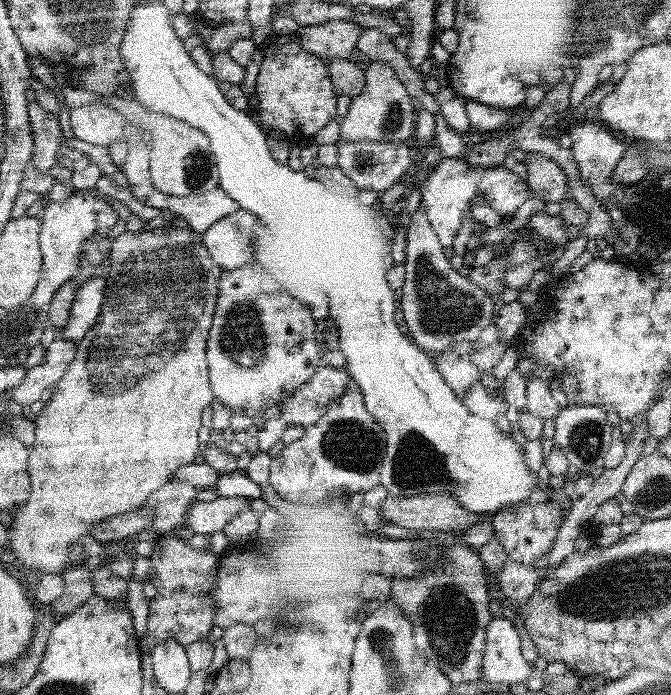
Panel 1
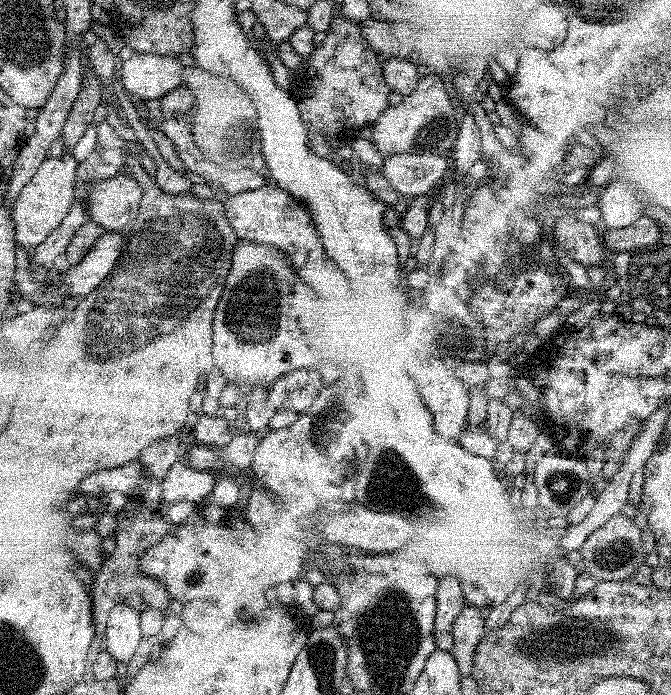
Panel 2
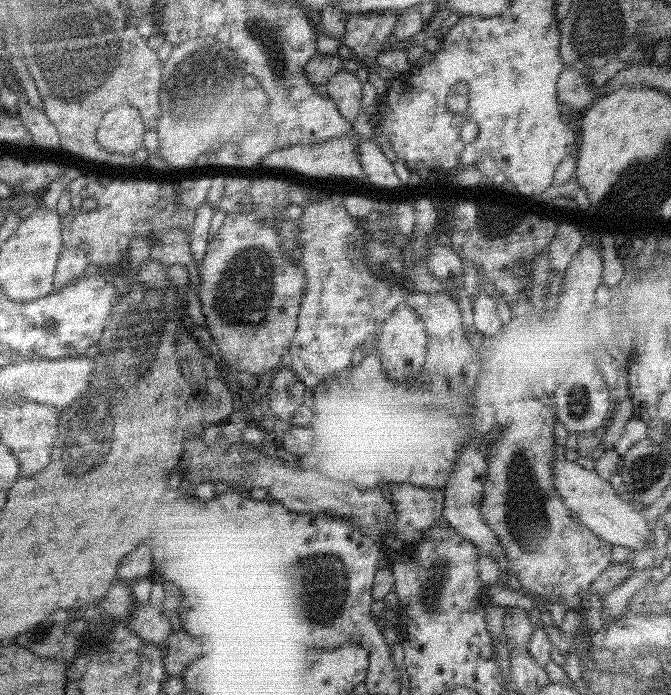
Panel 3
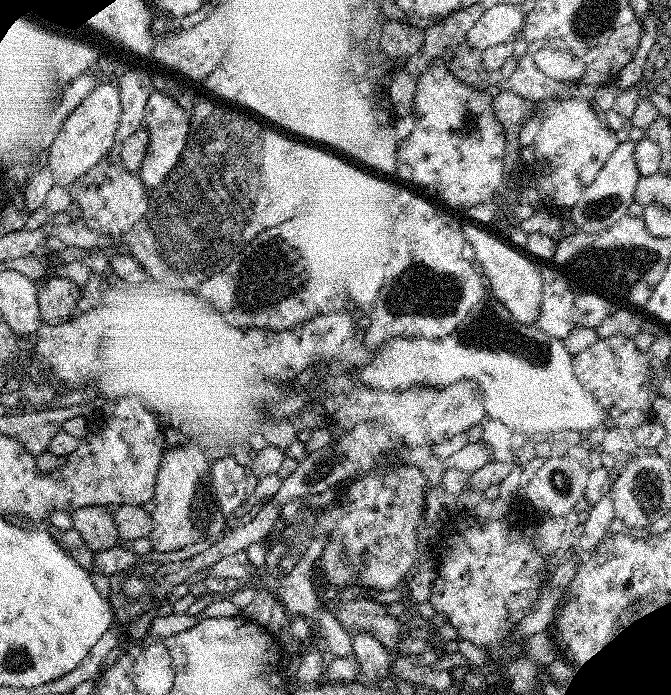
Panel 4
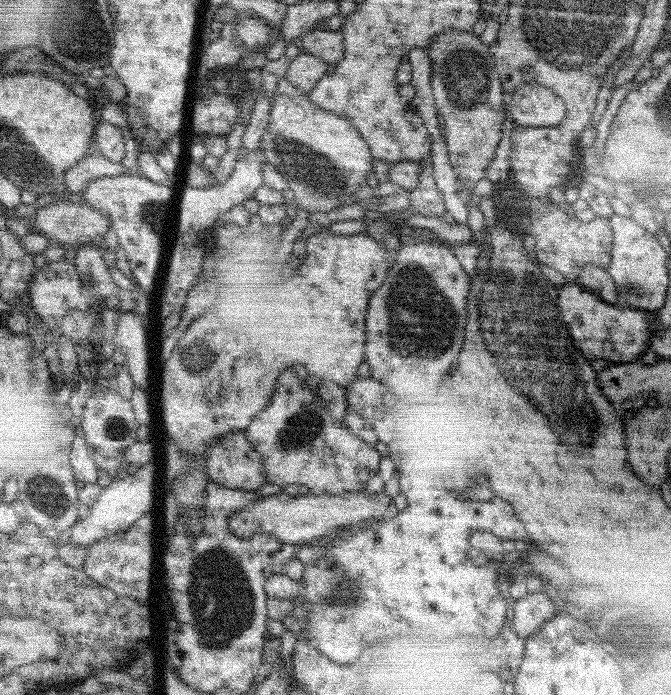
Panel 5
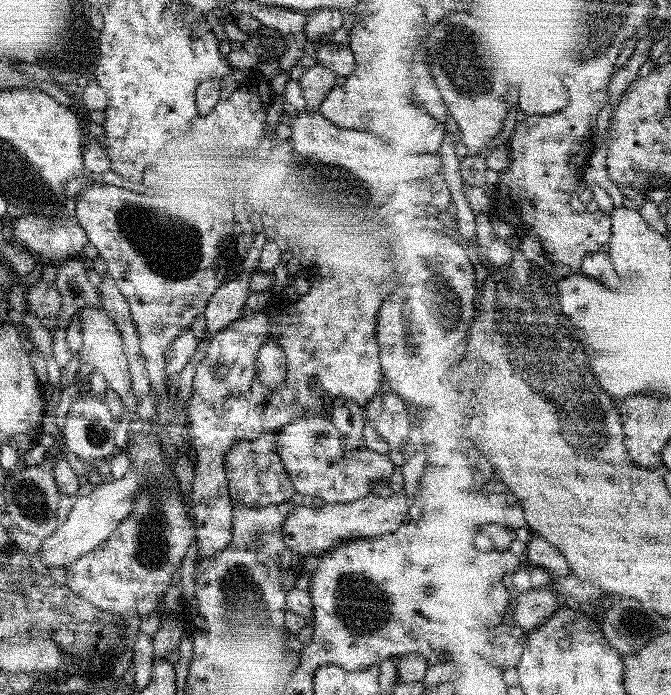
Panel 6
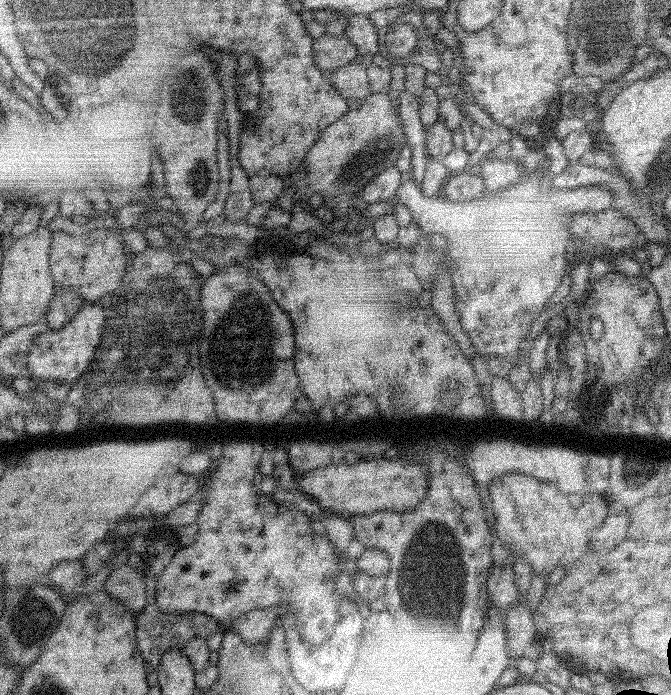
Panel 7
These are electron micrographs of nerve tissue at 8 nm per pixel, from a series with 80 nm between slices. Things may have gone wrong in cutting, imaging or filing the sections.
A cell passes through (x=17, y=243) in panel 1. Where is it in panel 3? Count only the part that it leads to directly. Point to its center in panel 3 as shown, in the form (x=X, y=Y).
(x=25, y=268)

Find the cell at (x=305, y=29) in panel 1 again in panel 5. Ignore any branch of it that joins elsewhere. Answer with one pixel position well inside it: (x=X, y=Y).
(x=328, y=44)

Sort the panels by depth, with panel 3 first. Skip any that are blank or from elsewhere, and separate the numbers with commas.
3, 6, 5, 7, 4, 2, 1

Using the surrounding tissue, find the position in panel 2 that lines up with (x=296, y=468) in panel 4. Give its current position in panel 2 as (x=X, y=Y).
(x=434, y=242)

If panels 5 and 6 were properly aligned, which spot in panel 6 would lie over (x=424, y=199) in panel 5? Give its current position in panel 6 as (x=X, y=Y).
(x=428, y=190)

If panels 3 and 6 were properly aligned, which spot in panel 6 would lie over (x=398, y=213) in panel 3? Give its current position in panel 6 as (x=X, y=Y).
(x=272, y=250)

